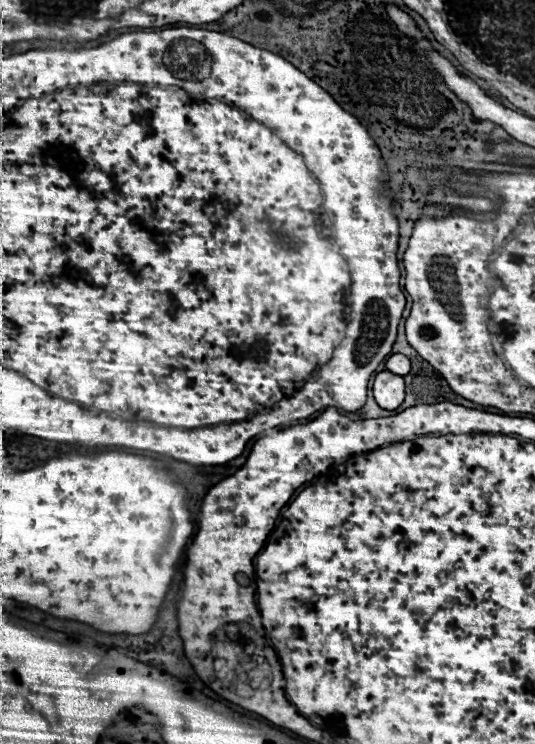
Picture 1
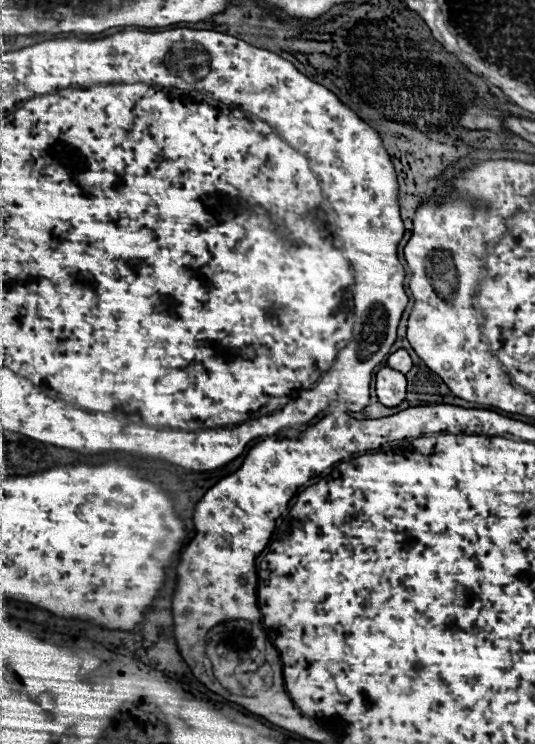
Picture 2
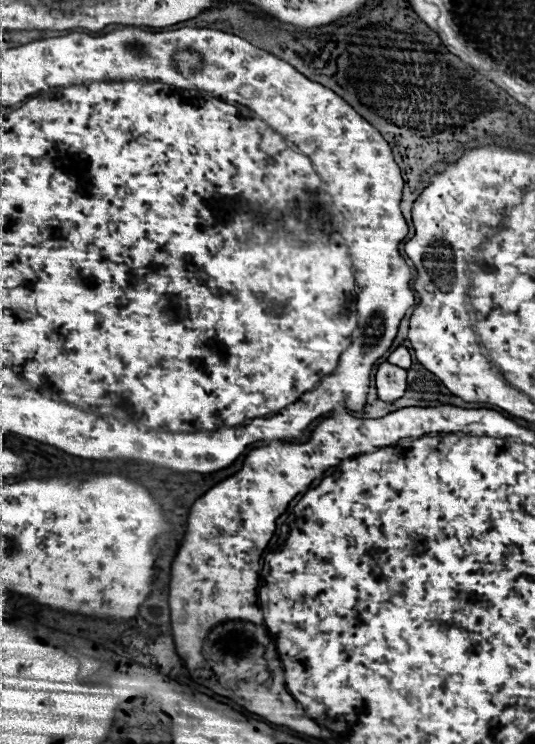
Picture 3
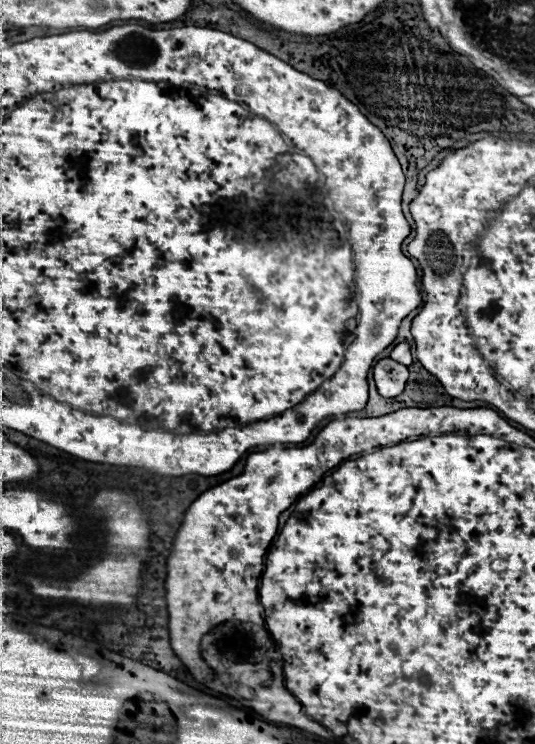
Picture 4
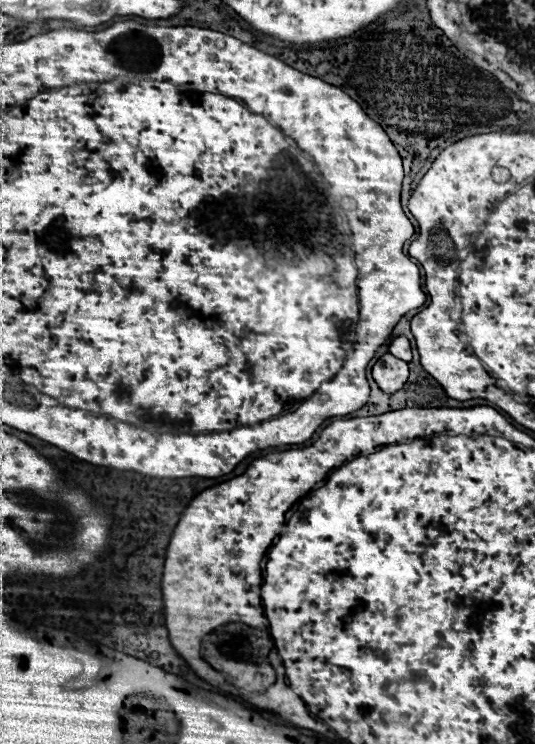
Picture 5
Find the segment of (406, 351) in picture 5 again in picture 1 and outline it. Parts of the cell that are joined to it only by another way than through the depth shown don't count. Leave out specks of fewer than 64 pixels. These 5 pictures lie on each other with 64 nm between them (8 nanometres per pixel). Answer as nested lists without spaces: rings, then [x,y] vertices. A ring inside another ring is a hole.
[[[392,354],[386,360],[386,370],[398,376],[406,376],[410,372],[410,360],[404,354]]]

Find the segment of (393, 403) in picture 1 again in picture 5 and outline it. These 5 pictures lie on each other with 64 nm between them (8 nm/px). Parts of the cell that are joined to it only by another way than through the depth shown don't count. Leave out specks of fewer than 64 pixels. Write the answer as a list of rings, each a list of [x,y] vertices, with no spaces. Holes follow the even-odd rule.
[[[384,354],[372,368],[372,376],[382,392],[394,394],[402,390],[404,382],[408,380],[408,364],[394,358],[392,354]]]

